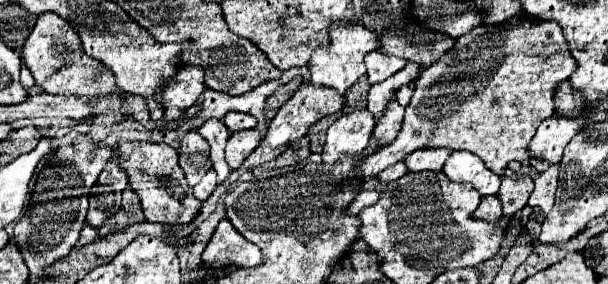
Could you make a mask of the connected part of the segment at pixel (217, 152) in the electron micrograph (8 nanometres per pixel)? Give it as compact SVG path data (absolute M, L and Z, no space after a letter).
M212 118L212 120L206 120L202 124L202 128L198 128L198 132L204 134L204 138L210 142L212 168L218 174L218 184L222 184L230 176L230 172L232 172L232 168L224 160L224 146L226 146L226 142L230 138L230 130L224 126L222 120L214 120Z

